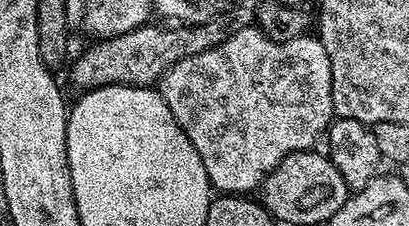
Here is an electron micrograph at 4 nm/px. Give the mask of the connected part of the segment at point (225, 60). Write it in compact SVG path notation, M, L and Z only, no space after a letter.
M247 24L235 36L223 40L223 44L176 62L161 78L159 93L167 108L171 108L177 126L195 144L195 152L199 152L199 160L207 168L209 185L214 191L225 196L245 196L251 192L248 190L256 191L288 154L314 149L317 137L328 131L335 117L331 60L320 37L309 37L276 42L256 25Z

